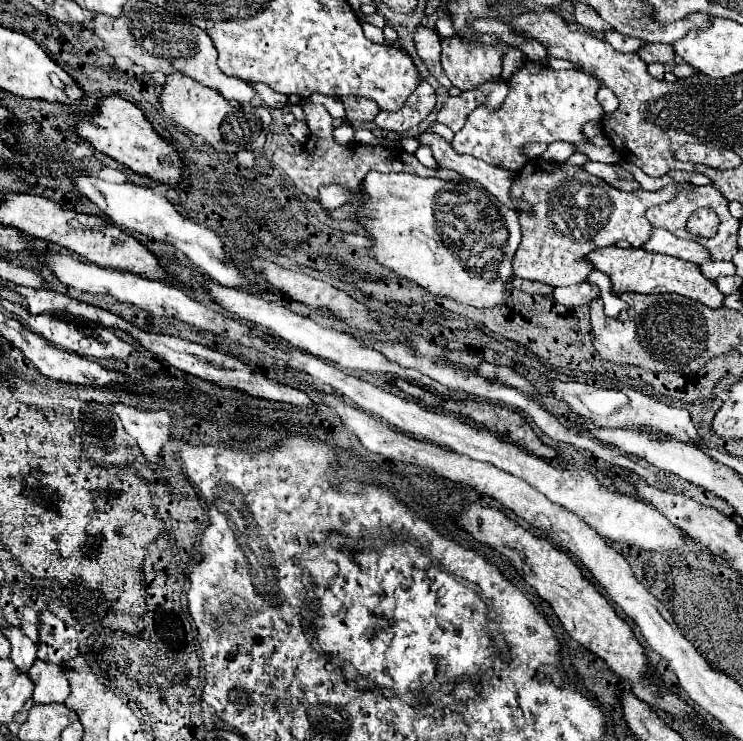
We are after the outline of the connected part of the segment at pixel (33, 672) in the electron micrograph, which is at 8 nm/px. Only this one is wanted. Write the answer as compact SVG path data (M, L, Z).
M36 659L28 672L34 683L34 703L63 703L69 695L69 681L62 667Z

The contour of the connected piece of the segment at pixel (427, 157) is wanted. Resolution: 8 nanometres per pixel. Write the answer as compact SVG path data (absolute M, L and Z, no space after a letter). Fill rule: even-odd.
M421 146L416 152L415 156L418 158L418 160L425 165L428 168L431 169L438 169L440 166L435 161L433 154L431 153L431 150L429 147Z

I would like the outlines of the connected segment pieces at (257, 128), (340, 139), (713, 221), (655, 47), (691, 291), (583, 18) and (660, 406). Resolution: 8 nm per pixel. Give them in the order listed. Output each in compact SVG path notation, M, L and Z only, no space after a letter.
M181 73L167 75L161 93L161 107L177 125L185 127L195 135L205 137L205 141L215 151L225 151L225 153L237 153L241 149L261 149L265 143L265 129L271 123L271 113L265 107L225 101L213 89Z
M341 125L333 131L333 137L339 145L351 145L353 143L353 127L351 125Z
M700 208L690 216L687 230L695 237L709 239L716 234L719 219L711 209Z
M649 43L645 47L641 47L639 51L639 57L645 61L645 63L673 63L675 61L675 51L673 51L673 45L661 45L661 43Z
M605 247L591 251L587 255L587 261L593 265L595 271L605 273L611 279L611 293L621 295L627 291L633 293L677 293L685 295L689 299L701 301L707 307L721 307L723 295L717 291L717 285L703 277L699 267L695 263L673 259L669 255L649 255L641 249L619 249L619 247Z
M583 3L575 5L575 19L577 19L579 25L589 27L593 31L609 31L611 29L591 7L585 7Z
M549 381L549 389L553 393L555 399L567 403L571 407L571 411L593 419L595 423L601 423L601 427L639 427L639 425L649 425L653 431L661 431L665 435L673 435L679 441L687 441L689 439L697 439L697 431L691 425L691 417L687 409L679 409L679 407L671 407L665 403L655 401L653 397L639 393L635 389L603 389L603 387L595 387L589 383L565 383L565 381Z

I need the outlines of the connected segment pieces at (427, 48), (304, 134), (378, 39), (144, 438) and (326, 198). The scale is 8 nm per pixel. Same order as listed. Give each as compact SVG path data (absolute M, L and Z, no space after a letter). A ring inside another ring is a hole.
M417 25L415 29L415 49L419 53L419 57L423 59L423 63L427 65L429 73L447 89L451 89L451 81L445 75L443 67L441 67L441 41L437 31L425 25Z
M295 121L295 123L289 127L289 133L291 133L301 145L309 139L309 129L307 129L307 125L301 123L301 121Z
M361 23L363 25L363 31L365 31L365 35L371 39L371 41L375 41L375 43L389 43L389 41L385 41L385 37L383 37L383 31L379 29L379 27L375 27L375 25L371 25L371 23Z
M115 403L113 409L119 415L125 431L139 443L139 449L147 457L147 461L153 461L159 465L161 463L159 453L163 451L167 439L171 437L171 425L173 423L171 423L169 413L143 411L143 409L127 407L123 403ZM151 453L153 453L153 457L149 457Z
M325 185L319 187L319 195L317 195L317 203L327 209L327 211L335 211L343 205L353 205L355 199L353 195L349 195L349 191L341 185Z

